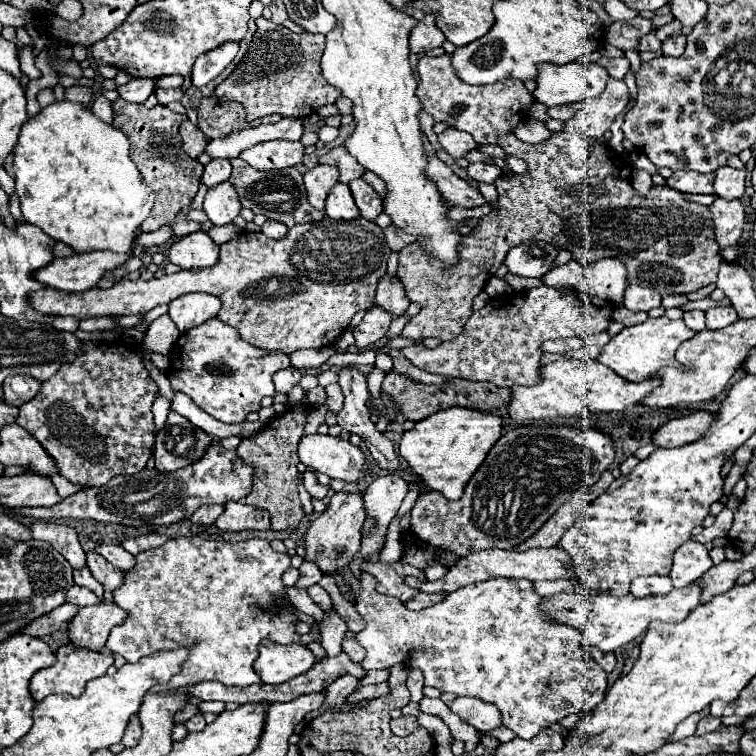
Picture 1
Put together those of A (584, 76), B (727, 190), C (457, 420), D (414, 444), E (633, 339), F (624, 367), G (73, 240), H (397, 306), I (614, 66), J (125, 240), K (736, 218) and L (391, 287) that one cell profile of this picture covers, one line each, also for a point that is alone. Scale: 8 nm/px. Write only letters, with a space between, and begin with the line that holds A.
A
B
C D
E F
G J
H L
I
K

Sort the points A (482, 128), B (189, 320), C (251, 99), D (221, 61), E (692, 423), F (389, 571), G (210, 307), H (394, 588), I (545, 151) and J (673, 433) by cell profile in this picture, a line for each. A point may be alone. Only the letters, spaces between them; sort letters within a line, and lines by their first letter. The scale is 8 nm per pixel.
A
B G
C
D
E J
F H
I

